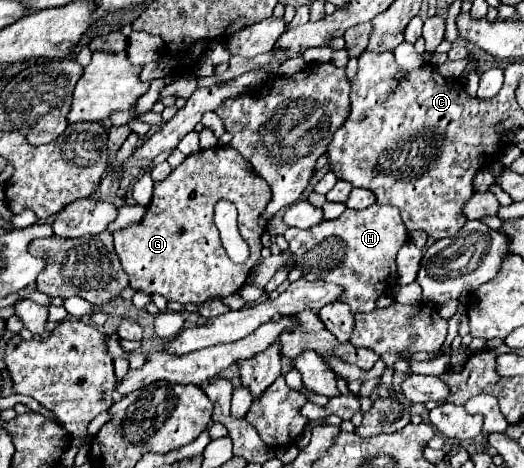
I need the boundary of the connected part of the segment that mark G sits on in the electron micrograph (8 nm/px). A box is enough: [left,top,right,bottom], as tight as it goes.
[113,147,269,305]

